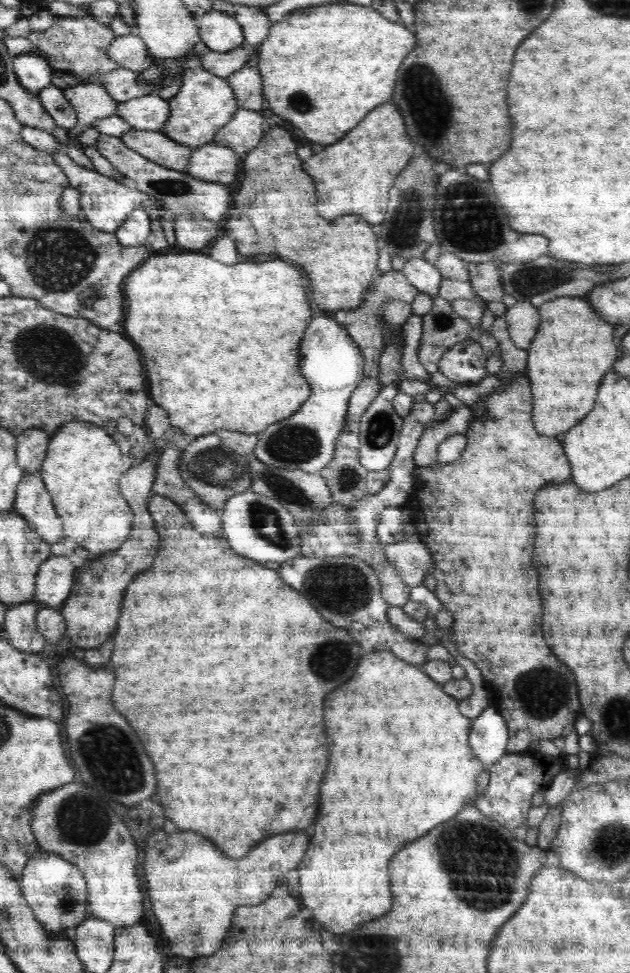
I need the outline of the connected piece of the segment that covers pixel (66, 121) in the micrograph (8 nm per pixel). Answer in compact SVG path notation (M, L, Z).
M50 84L38 93L38 97L58 126L70 130L78 124L76 111L64 96L64 89Z

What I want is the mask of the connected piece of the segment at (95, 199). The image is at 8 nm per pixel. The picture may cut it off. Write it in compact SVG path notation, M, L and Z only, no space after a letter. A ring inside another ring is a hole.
M55 153L48 155L52 158L58 167L66 174L68 178L68 186L76 188L80 193L80 203L82 209L82 217L88 219L88 222L103 231L104 233L115 233L124 220L128 220L128 216L135 209L143 208L143 210L158 218L160 222L160 214L162 214L161 205L157 203L155 197L149 194L140 192L135 186L131 184L118 183L108 176L102 176L95 170L88 170L88 168L80 167L74 163L66 153Z

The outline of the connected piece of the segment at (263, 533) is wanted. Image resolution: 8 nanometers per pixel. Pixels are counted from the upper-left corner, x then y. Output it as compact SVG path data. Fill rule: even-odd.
M245 489L236 496L230 496L223 504L221 513L222 534L234 548L234 552L258 560L258 563L279 562L302 555L300 550L300 529L292 513L277 500L262 496L256 491Z

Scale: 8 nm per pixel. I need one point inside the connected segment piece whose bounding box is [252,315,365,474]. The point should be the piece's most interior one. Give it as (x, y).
(331, 361)

